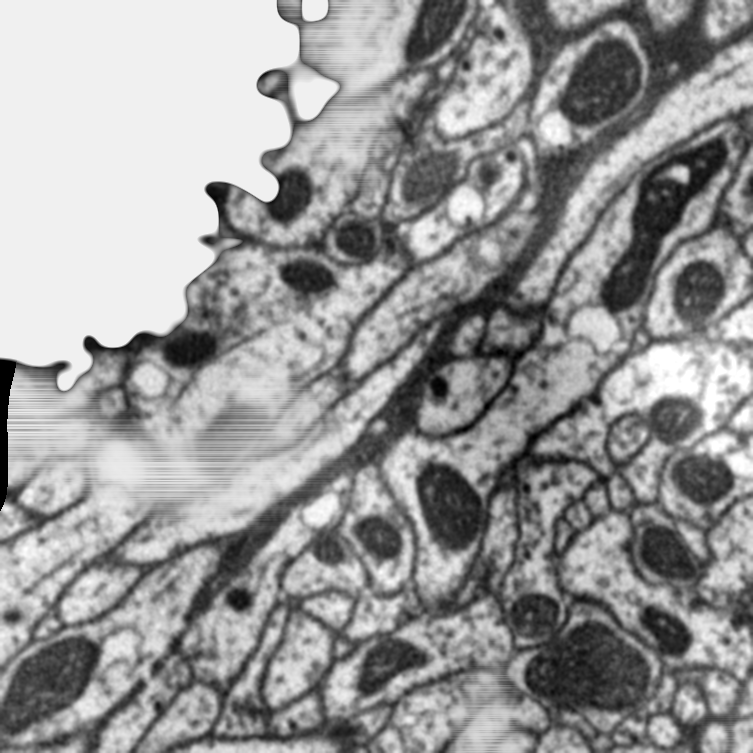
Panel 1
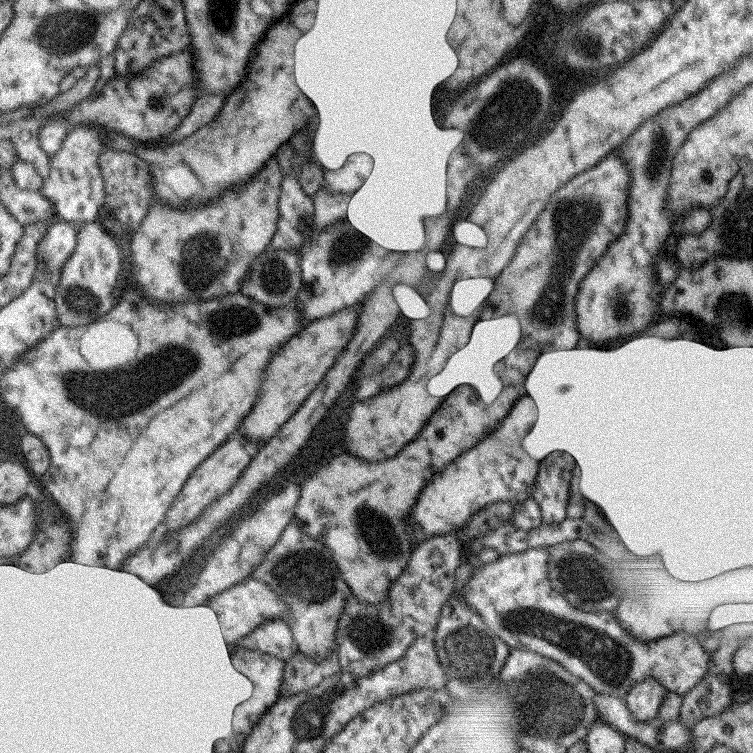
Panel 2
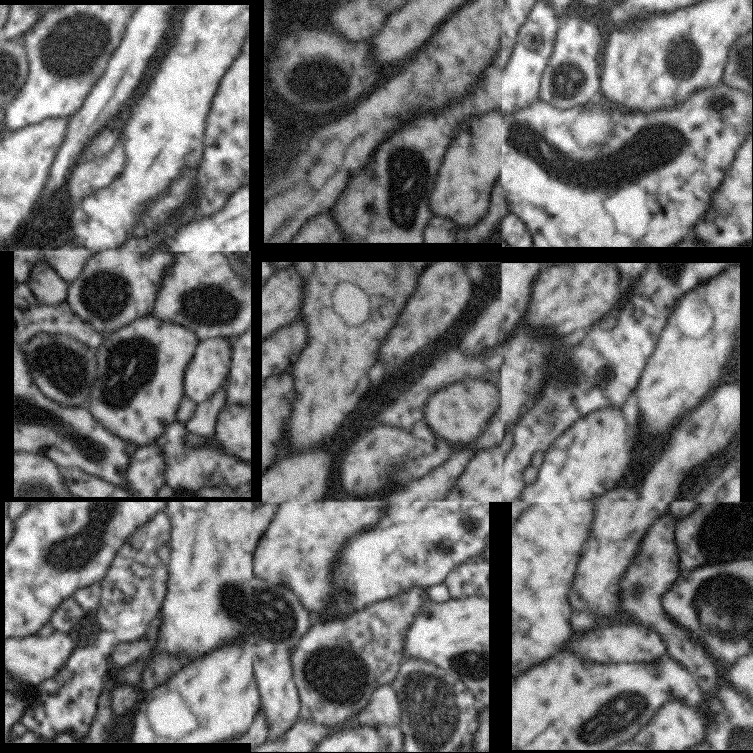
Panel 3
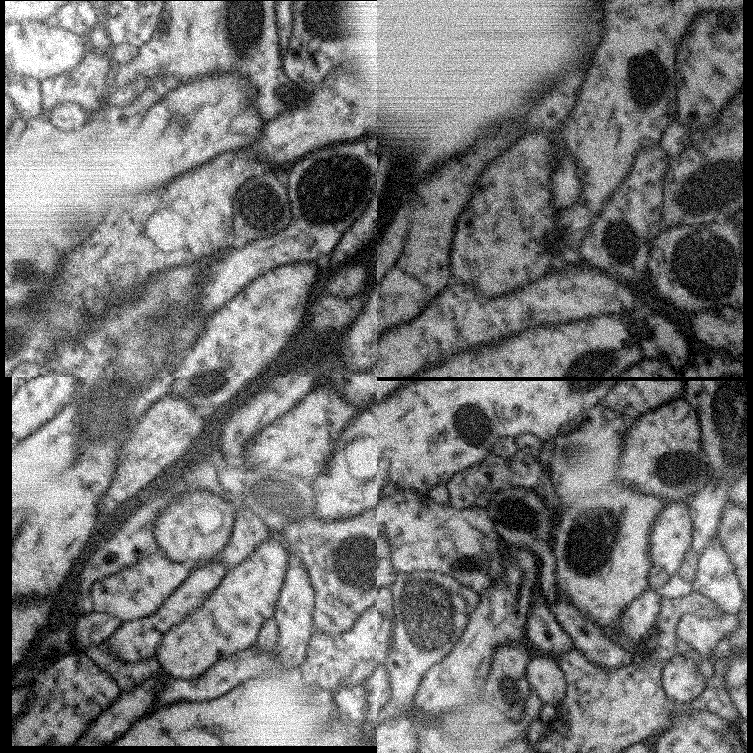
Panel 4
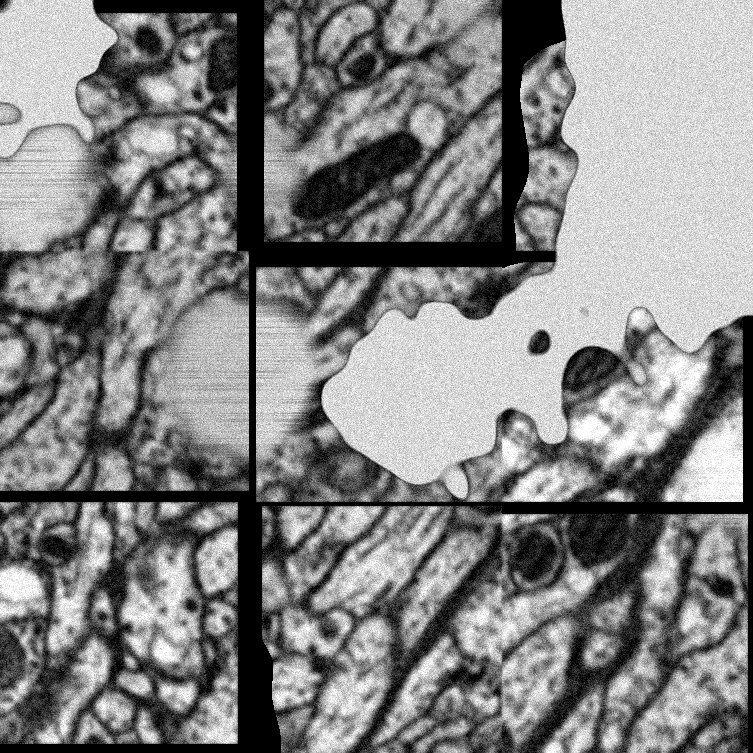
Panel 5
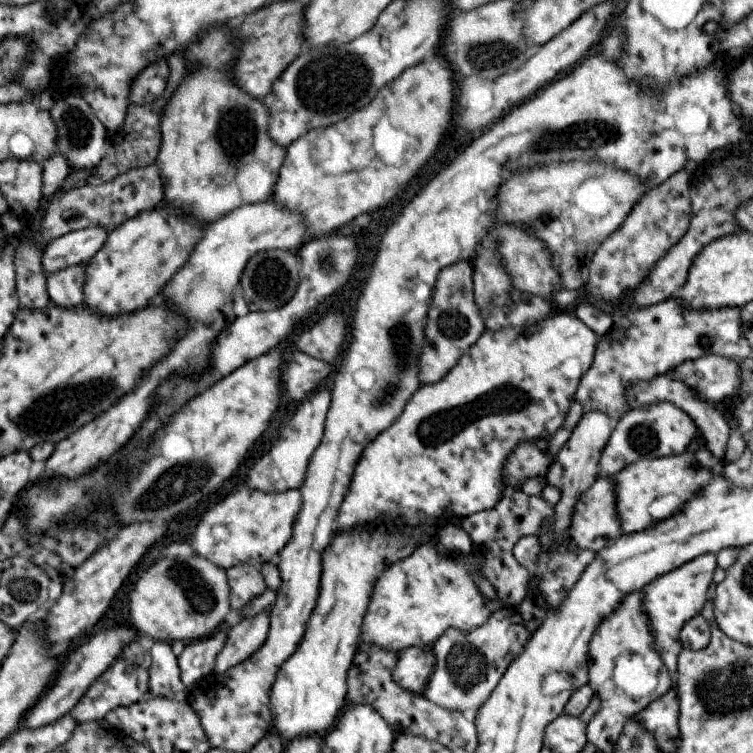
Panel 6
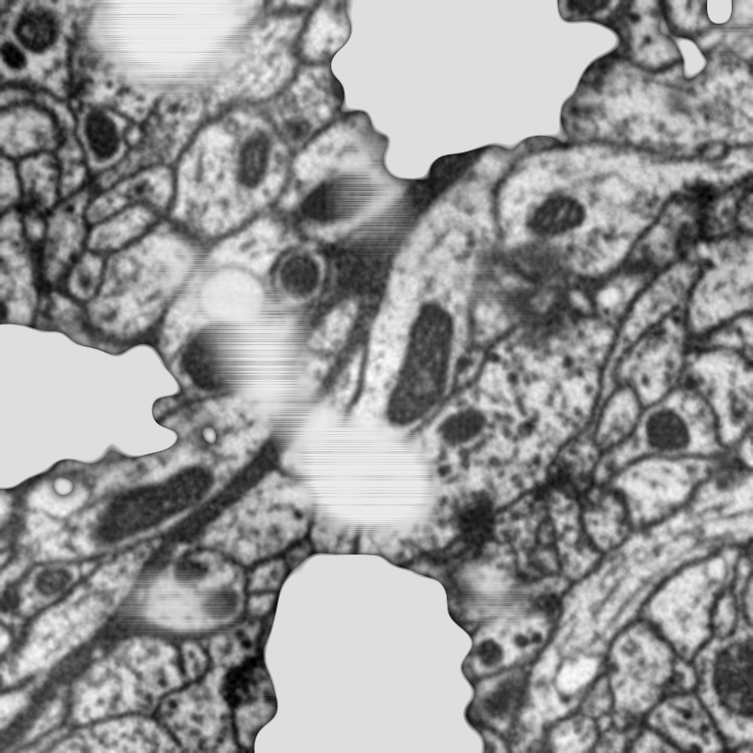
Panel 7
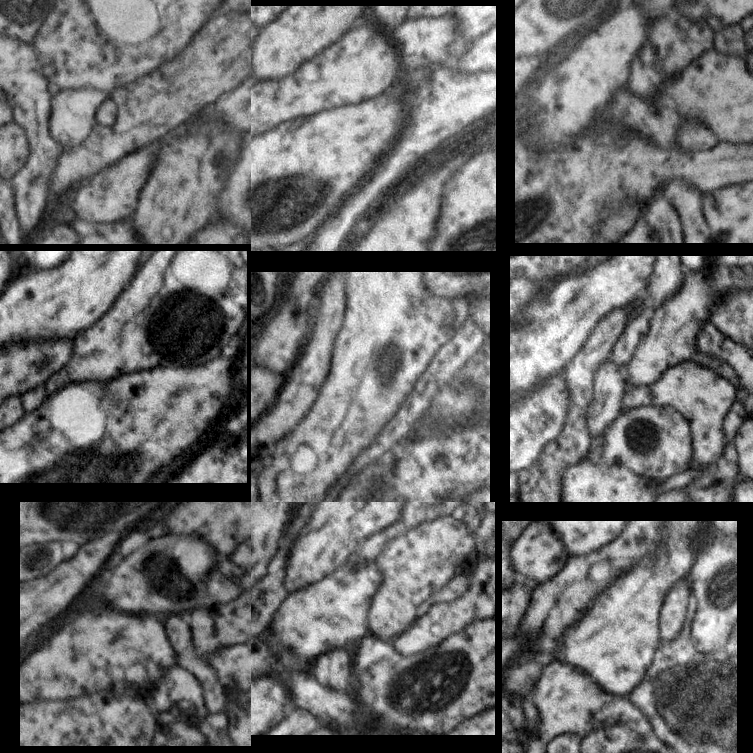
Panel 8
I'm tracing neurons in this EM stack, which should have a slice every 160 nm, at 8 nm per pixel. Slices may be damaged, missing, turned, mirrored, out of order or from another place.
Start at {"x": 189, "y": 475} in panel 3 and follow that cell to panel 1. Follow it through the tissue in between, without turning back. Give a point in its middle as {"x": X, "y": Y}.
{"x": 596, "y": 566}

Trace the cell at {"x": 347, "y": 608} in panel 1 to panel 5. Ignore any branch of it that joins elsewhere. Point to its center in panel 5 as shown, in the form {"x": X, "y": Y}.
{"x": 39, "y": 330}

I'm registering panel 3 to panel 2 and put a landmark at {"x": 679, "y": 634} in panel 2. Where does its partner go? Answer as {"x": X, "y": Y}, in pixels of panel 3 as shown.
{"x": 168, "y": 424}

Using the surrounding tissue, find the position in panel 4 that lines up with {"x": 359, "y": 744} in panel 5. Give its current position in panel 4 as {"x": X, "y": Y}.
{"x": 24, "y": 621}

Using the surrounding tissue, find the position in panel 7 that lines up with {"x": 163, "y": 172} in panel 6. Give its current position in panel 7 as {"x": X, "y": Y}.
{"x": 189, "y": 167}

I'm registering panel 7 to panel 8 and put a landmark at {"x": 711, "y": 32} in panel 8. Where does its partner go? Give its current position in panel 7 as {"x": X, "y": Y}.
{"x": 715, "y": 33}

